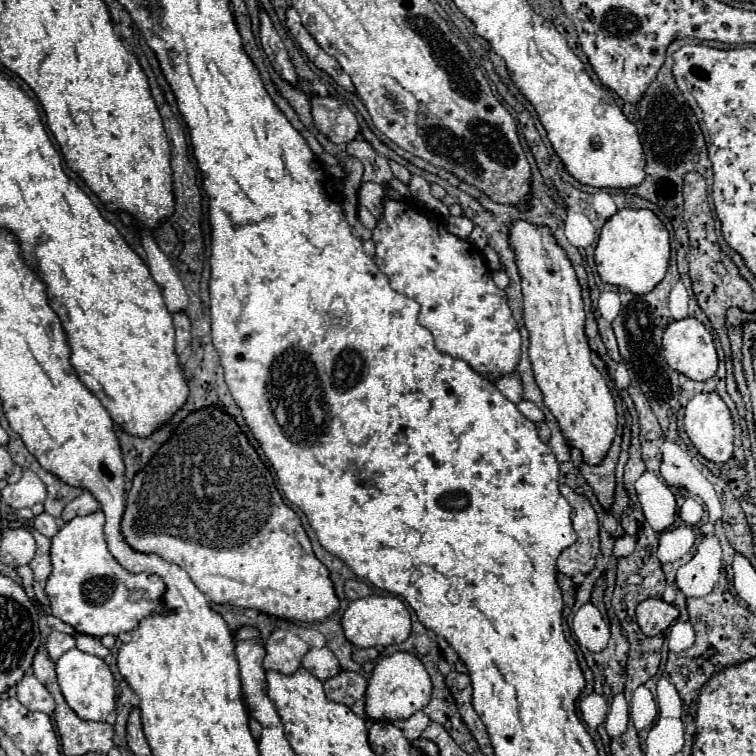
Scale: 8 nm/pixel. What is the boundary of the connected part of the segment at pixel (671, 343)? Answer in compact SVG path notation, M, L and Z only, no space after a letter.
M690 316L682 320L674 320L664 330L664 358L672 370L686 374L688 378L698 380L698 382L708 380L718 370L718 358L716 358L712 334L706 330L706 326L700 320L690 318Z

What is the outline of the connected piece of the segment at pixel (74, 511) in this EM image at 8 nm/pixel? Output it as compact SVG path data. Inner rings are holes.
M84 492L82 496L78 496L76 500L72 500L70 504L66 504L64 512L62 512L62 520L70 522L76 516L88 516L92 512L96 512L100 508L100 504L96 502L96 498L90 492Z

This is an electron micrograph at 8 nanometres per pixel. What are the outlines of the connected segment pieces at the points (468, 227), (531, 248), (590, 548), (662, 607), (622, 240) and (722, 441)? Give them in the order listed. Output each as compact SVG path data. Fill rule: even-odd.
M454 216L454 218L448 218L448 232L452 232L454 236L460 236L462 240L466 240L470 236L470 232L474 230L474 224L470 218L466 216Z
M518 220L510 228L510 246L516 252L522 276L524 322L530 334L530 362L544 404L558 420L566 444L578 448L586 464L600 464L616 434L616 404L606 380L590 360L576 272L548 228L536 228Z
M566 484L560 486L562 496L570 502L572 508L572 526L578 534L578 540L574 546L562 550L558 556L558 572L562 572L568 578L574 578L576 574L590 574L594 570L594 560L600 550L598 542L598 518L592 508L592 504L576 494Z
M648 598L636 608L638 626L646 636L664 634L678 620L678 616L678 608L674 604L664 602L662 598Z
M622 208L602 226L594 260L602 282L626 288L634 294L646 294L662 282L666 274L670 260L670 234L652 210Z
M700 392L696 394L684 414L684 430L690 436L692 444L698 448L698 452L712 462L726 462L732 456L732 438L734 438L734 422L730 416L730 410L726 402L716 392Z

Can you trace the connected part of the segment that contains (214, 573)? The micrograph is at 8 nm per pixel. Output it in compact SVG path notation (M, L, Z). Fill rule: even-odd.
M204 408L198 412L192 412L172 434L172 438L156 452L156 456L146 464L144 470L140 470L134 478L132 490L128 494L128 502L126 502L126 512L124 512L124 538L126 542L138 550L138 552L154 552L158 556L162 556L168 562L178 564L180 568L184 568L188 572L188 576L192 578L192 582L216 604L226 604L232 602L238 608L254 608L260 610L264 614L276 616L276 618L294 618L294 620L302 620L302 622L322 622L326 620L330 614L334 614L338 610L338 598L334 594L334 586L330 582L328 570L326 566L314 556L314 554L306 554L298 542L298 532L302 530L300 518L298 514L288 508L282 502L282 496L278 498L278 490L276 484L272 480L270 470L264 466L264 462L258 458L256 450L248 444L246 436L242 434L242 430L236 426L234 418L230 418L228 414L224 414L220 408Z

